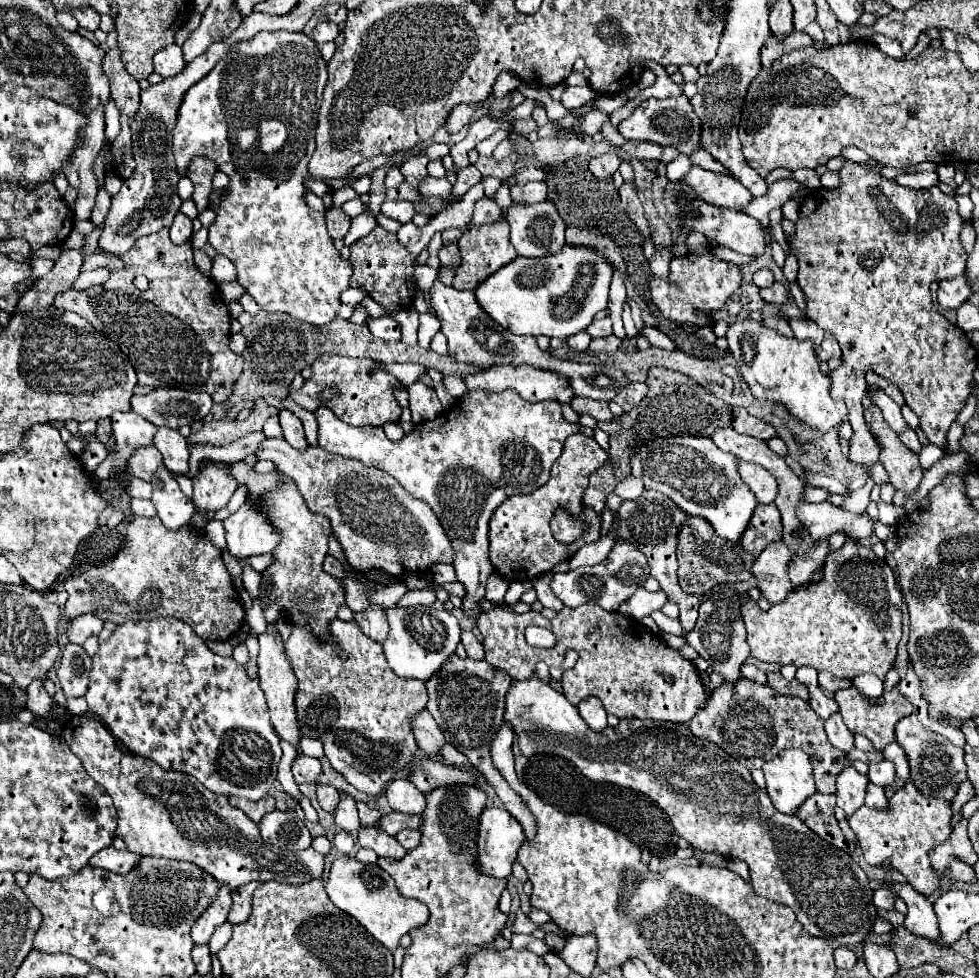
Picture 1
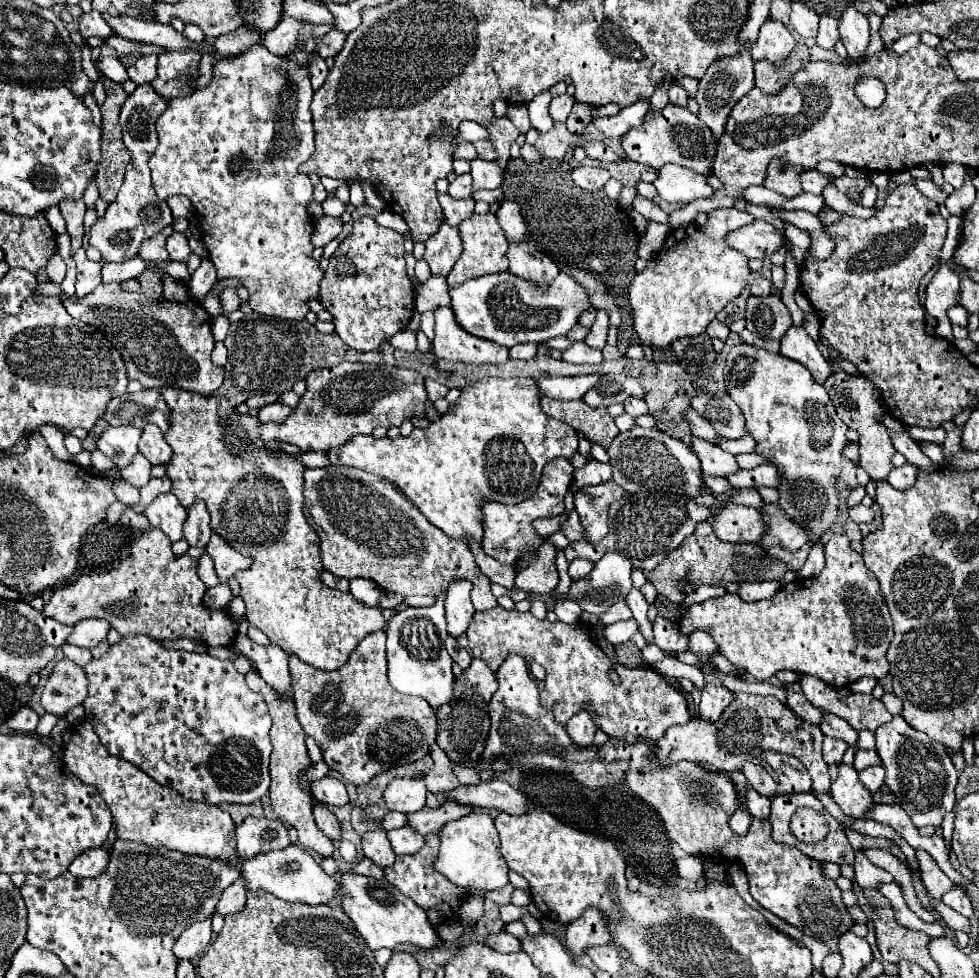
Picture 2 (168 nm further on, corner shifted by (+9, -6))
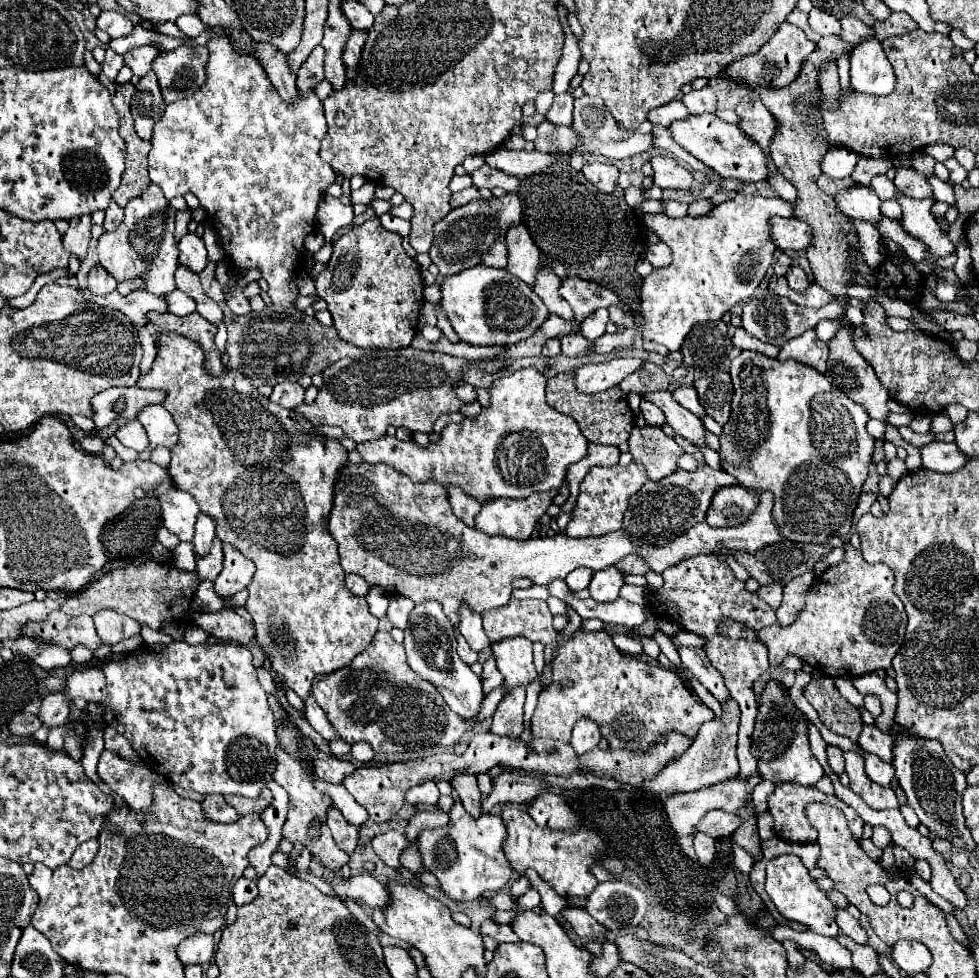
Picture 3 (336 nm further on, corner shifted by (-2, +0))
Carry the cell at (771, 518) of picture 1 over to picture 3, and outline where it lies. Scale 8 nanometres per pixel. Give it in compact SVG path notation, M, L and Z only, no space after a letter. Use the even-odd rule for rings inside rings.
M721 487L713 495L713 503L707 511L707 523L713 527L735 527L745 523L751 511L757 507L757 493L747 491L745 487Z

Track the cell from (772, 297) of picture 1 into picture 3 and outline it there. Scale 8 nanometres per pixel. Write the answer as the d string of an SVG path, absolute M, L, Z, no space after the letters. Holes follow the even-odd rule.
M767 291L767 293L759 295L759 297L751 297L751 299L743 305L741 327L743 327L749 335L757 337L759 341L765 341L765 343L783 347L783 343L787 343L789 339L803 335L807 329L813 329L821 319L829 319L829 317L833 319L833 317L839 315L841 311L843 311L843 307L839 307L837 303L825 305L825 307L821 307L821 309L799 307L799 305L791 303L789 299L779 297L779 295L773 295L771 291Z

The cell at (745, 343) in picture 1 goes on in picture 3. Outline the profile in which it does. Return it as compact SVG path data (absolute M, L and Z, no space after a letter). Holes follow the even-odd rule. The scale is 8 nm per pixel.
M741 351L731 361L729 373L733 381L731 419L723 425L723 435L719 437L723 469L753 493L773 493L773 521L777 521L779 535L785 539L807 545L823 545L831 537L847 539L875 443L865 429L869 421L865 407L835 389L823 373L797 361L779 363L761 353Z

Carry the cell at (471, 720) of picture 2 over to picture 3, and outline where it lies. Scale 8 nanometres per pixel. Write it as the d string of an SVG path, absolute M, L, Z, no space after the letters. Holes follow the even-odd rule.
M489 657L483 665L483 693L487 695L489 691L497 689L503 683L503 675L499 673L499 669L495 667L495 659Z

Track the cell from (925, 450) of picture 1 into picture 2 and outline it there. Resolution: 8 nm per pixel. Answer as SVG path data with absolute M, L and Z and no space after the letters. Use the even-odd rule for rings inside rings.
M906 463L906 465L896 467L894 471L890 471L890 477L888 477L886 481L888 481L892 487L896 487L896 489L908 489L908 485L914 483L918 471L920 471L918 465Z

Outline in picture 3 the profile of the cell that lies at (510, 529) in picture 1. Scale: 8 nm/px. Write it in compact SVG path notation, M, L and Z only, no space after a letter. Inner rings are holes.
M557 491L533 493L525 499L491 499L475 517L475 529L487 535L529 539L535 523L547 513Z

